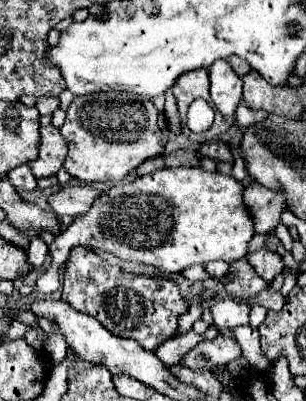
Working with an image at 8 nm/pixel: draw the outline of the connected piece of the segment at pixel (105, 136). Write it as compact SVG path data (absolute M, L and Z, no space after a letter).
M98 92L76 96L60 128L68 140L64 170L82 182L120 182L144 160L164 154L168 126L148 98L128 92Z

